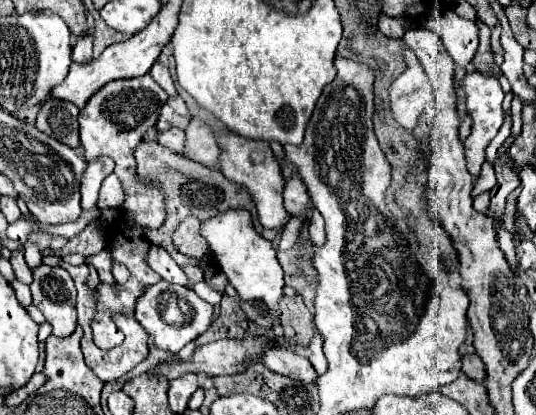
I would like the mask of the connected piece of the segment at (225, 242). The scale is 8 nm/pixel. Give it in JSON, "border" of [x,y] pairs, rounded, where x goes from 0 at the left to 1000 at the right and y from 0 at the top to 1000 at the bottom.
{"border":[[[429,501],[381,530],[373,540],[373,569],[381,569],[410,636],[410,651],[425,665],[425,680],[444,699],[448,737],[463,757],[466,771],[489,786],[507,786],[507,776],[522,776],[519,728],[526,718],[530,694],[530,651],[515,622],[515,598],[507,583],[496,583],[470,540],[470,520],[455,501]]]}

